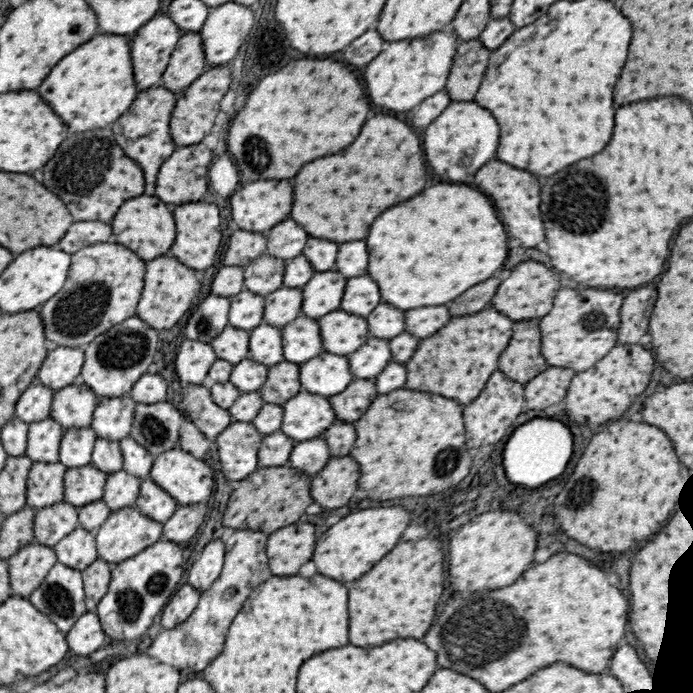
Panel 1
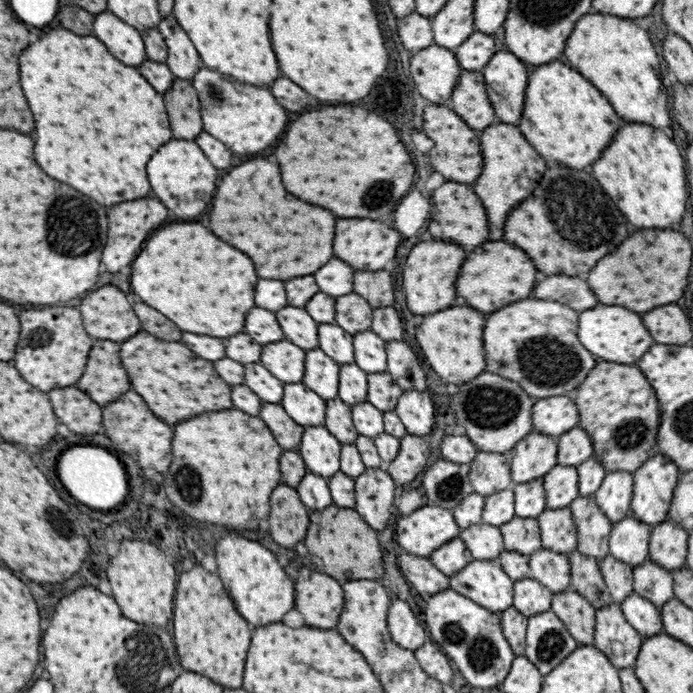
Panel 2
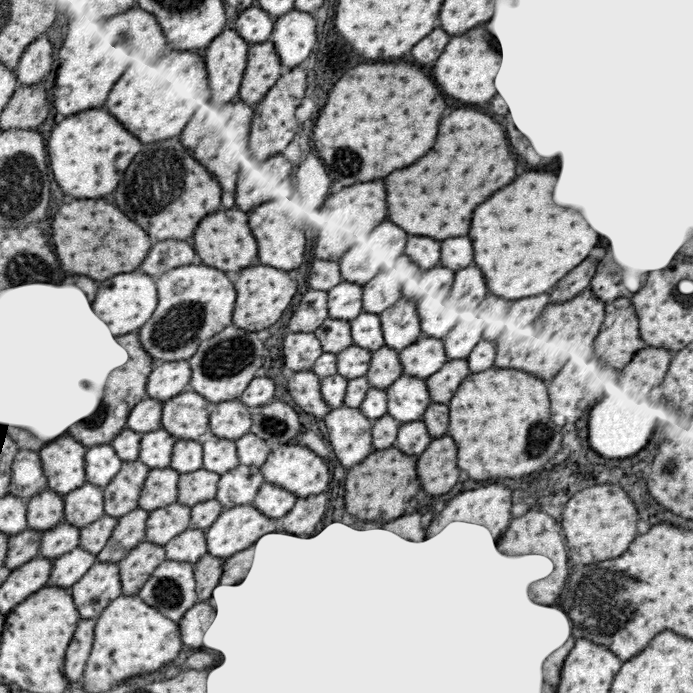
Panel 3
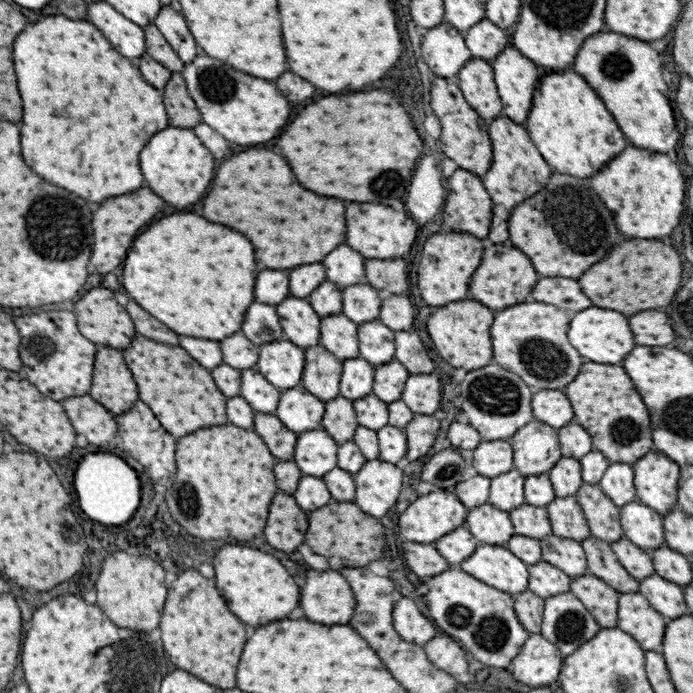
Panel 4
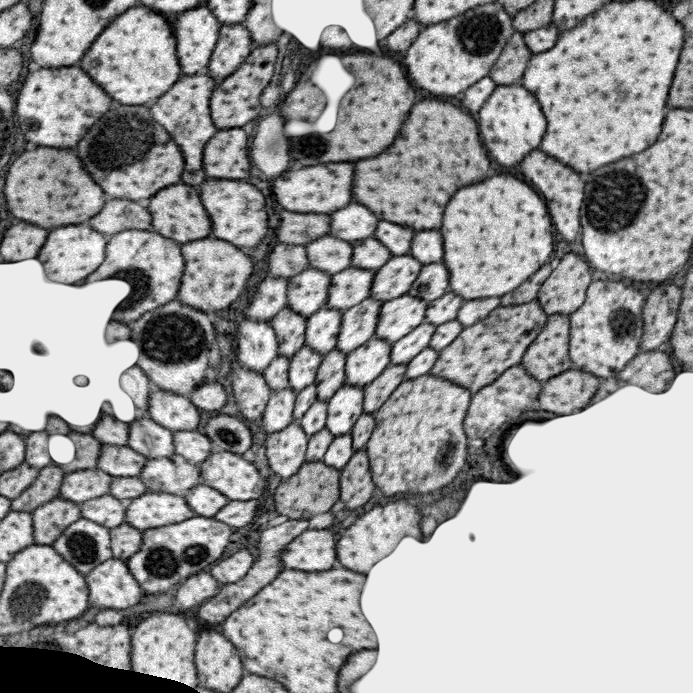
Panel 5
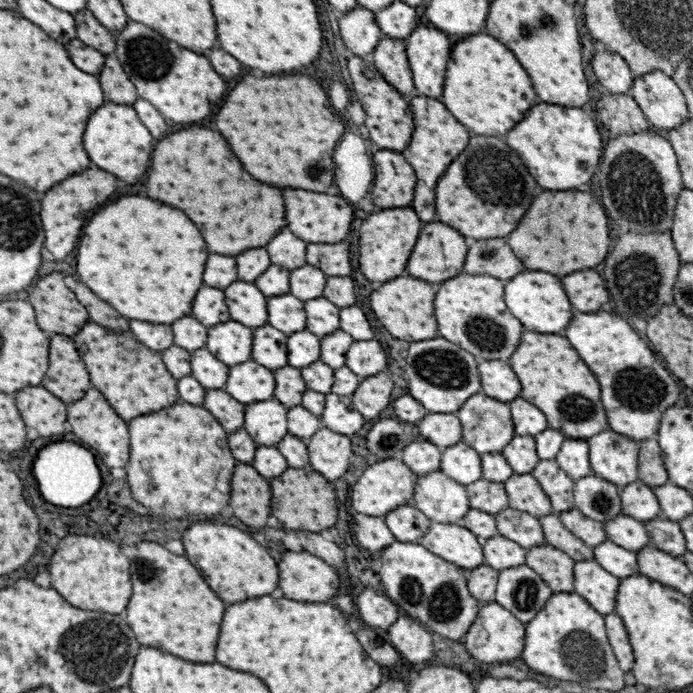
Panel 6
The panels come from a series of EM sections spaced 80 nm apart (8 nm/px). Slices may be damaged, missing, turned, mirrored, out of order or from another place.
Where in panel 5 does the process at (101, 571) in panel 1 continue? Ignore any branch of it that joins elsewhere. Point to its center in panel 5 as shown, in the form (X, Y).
(125, 540)

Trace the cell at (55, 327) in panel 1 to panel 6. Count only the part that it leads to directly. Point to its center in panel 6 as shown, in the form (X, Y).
(470, 311)

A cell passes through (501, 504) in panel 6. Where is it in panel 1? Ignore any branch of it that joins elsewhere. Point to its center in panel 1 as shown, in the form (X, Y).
(83, 485)

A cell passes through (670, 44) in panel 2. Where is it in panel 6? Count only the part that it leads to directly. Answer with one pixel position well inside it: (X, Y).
(613, 73)

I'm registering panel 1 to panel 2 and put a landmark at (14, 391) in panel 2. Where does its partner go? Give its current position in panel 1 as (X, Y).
(608, 372)

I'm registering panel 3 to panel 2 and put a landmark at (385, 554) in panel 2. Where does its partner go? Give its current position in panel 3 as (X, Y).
(340, 494)

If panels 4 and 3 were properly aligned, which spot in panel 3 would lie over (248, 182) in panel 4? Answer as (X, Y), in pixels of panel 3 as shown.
(473, 142)

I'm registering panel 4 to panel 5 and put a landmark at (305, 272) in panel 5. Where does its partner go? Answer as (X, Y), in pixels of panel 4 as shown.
(382, 322)

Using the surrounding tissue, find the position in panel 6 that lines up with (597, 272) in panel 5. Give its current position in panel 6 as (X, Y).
(20, 292)

